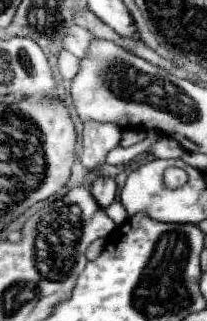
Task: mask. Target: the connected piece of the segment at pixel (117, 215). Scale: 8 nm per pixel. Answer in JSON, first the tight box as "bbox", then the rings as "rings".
{"bbox":[106,202,126,226],"rings":[[[114,202],[108,210],[106,210],[106,214],[114,220],[114,224],[116,226],[120,226],[120,224],[124,224],[126,222],[126,216],[124,216],[124,208],[120,206],[120,202]]]}

